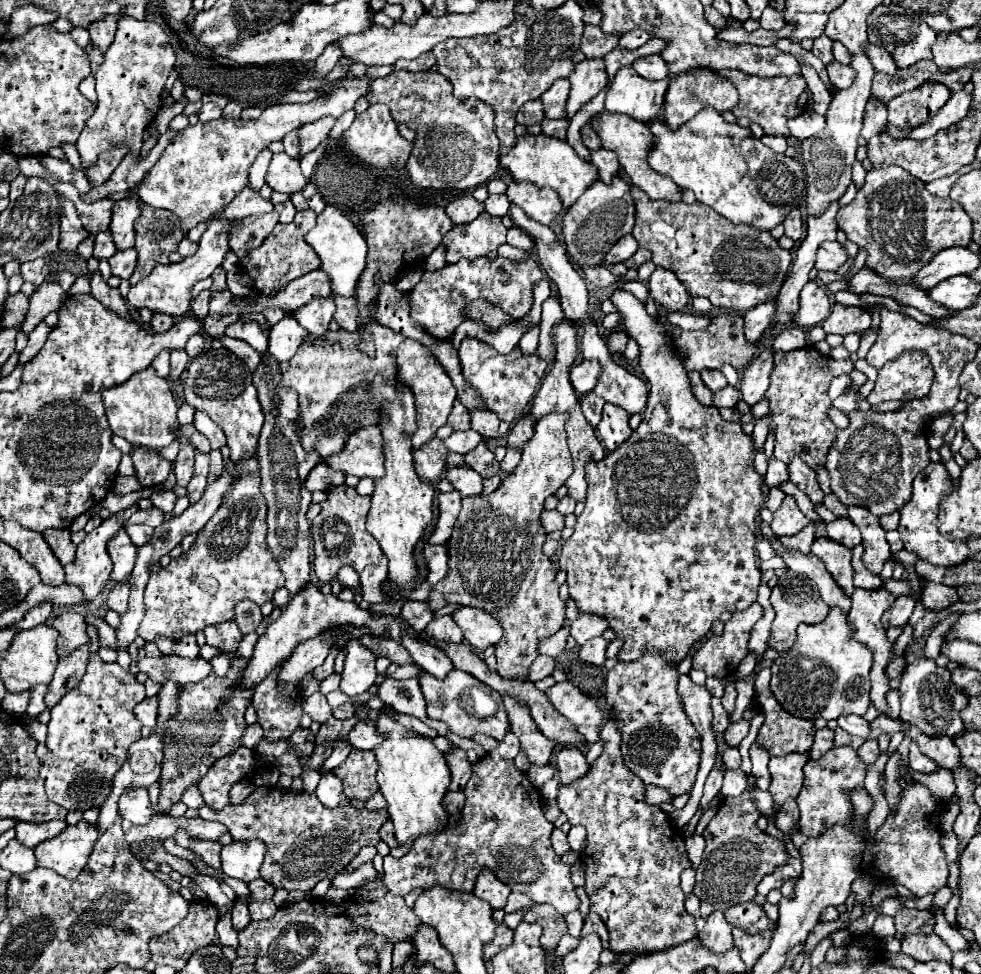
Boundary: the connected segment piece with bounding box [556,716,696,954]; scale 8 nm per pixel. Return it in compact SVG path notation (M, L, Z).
M608 716L600 738L604 740L604 752L596 758L590 772L570 786L560 786L558 808L568 816L570 824L580 824L586 828L586 848L582 850L582 864L586 868L586 892L590 896L590 910L596 912L610 932L610 950L612 952L634 952L648 954L666 950L672 944L680 944L696 936L694 916L684 908L684 892L680 890L680 874L690 868L690 860L684 848L684 836L670 826L668 816L646 804L644 784L624 768L620 756L620 728Z

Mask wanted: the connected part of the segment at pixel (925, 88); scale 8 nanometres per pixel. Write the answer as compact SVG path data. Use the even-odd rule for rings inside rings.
M940 82L922 84L922 88L914 88L912 92L904 92L896 96L896 100L888 102L888 134L896 138L904 138L904 132L918 124L928 122L950 98L950 90Z

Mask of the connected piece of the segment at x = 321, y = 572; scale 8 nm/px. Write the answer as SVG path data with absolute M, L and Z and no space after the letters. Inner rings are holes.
M340 484L338 488L330 488L326 492L326 500L320 504L322 512L316 516L312 524L314 538L314 574L320 582L334 582L336 574L342 566L352 566L360 576L362 598L370 603L384 603L384 594L380 584L388 576L388 560L366 530L366 516L370 510L370 496L360 496L356 488Z

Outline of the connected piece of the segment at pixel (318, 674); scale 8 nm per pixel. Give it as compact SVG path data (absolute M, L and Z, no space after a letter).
M330 648L330 654L326 656L326 660L324 660L324 664L322 666L318 666L316 670L312 670L312 676L320 682L320 680L324 680L324 678L328 678L332 672L334 672L334 658L336 658L336 654L338 654L338 648Z

